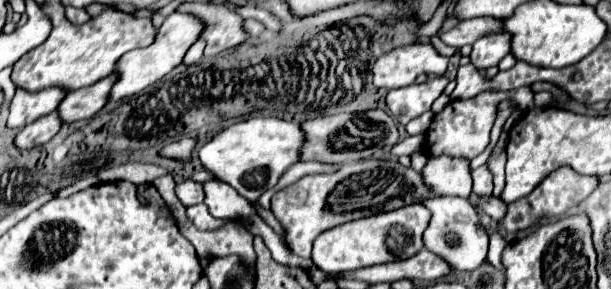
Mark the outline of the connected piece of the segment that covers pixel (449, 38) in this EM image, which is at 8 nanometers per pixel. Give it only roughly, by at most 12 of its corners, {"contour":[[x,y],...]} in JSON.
{"contour":[[474,18],[458,22],[440,40],[448,46],[474,44],[498,32],[502,20]]}

